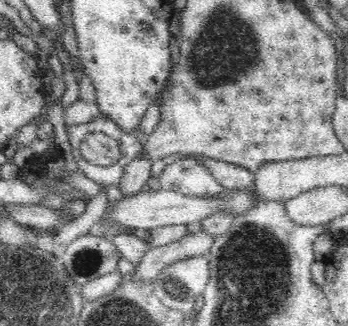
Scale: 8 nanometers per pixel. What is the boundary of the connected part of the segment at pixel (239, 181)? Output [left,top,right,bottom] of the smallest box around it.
[181,155,255,190]

